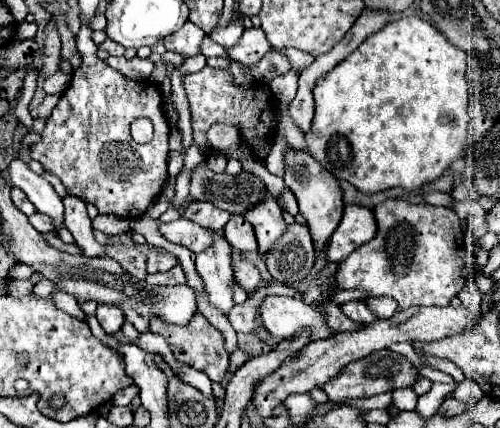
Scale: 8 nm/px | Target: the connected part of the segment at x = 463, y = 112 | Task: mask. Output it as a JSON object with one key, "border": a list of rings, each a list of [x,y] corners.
{"border":[[[403,16],[397,22],[387,24],[385,28],[381,28],[379,32],[371,34],[351,56],[347,56],[343,62],[339,62],[323,80],[317,82],[313,96],[315,96],[315,118],[311,124],[311,130],[305,134],[305,142],[307,142],[307,150],[309,154],[319,160],[333,176],[337,176],[339,180],[347,180],[349,184],[353,184],[355,188],[359,188],[365,194],[373,194],[373,192],[381,192],[387,188],[405,188],[405,190],[417,190],[429,182],[435,182],[457,158],[461,158],[467,150],[467,136],[469,136],[469,114],[467,114],[467,106],[469,106],[469,82],[465,76],[465,60],[467,54],[449,44],[429,22],[421,20],[419,16]]]}

